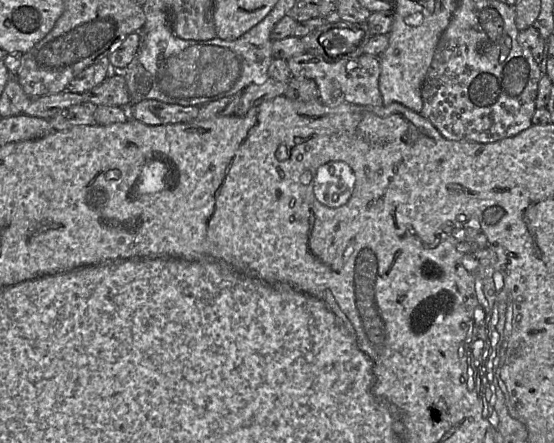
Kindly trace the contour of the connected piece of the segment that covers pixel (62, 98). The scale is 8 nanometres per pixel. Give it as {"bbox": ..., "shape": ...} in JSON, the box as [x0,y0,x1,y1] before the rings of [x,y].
{"bbox":[22,91,86,120],"shape":[[[62,91],[56,94],[33,98],[22,114],[49,120],[64,109],[86,103],[83,93]]]}

